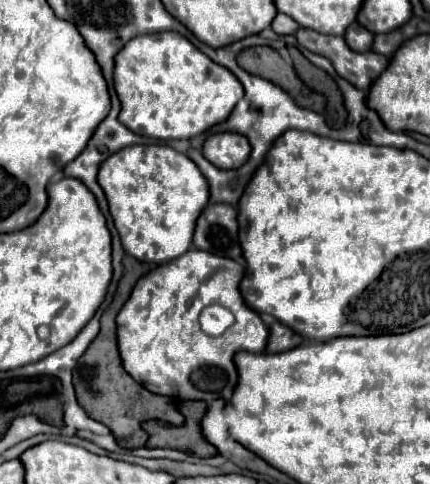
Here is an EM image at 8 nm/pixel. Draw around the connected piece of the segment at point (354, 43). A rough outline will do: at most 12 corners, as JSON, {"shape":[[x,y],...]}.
{"shape":[[359,22],[345,32],[345,42],[355,52],[369,52],[375,34]]}

